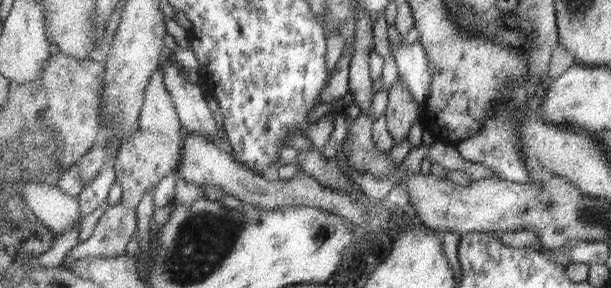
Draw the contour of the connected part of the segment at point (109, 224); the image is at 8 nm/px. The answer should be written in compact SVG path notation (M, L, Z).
M121 200L107 208L97 224L94 233L65 257L62 268L69 269L69 264L81 258L109 258L127 254L127 246L135 240L137 231L137 210Z

